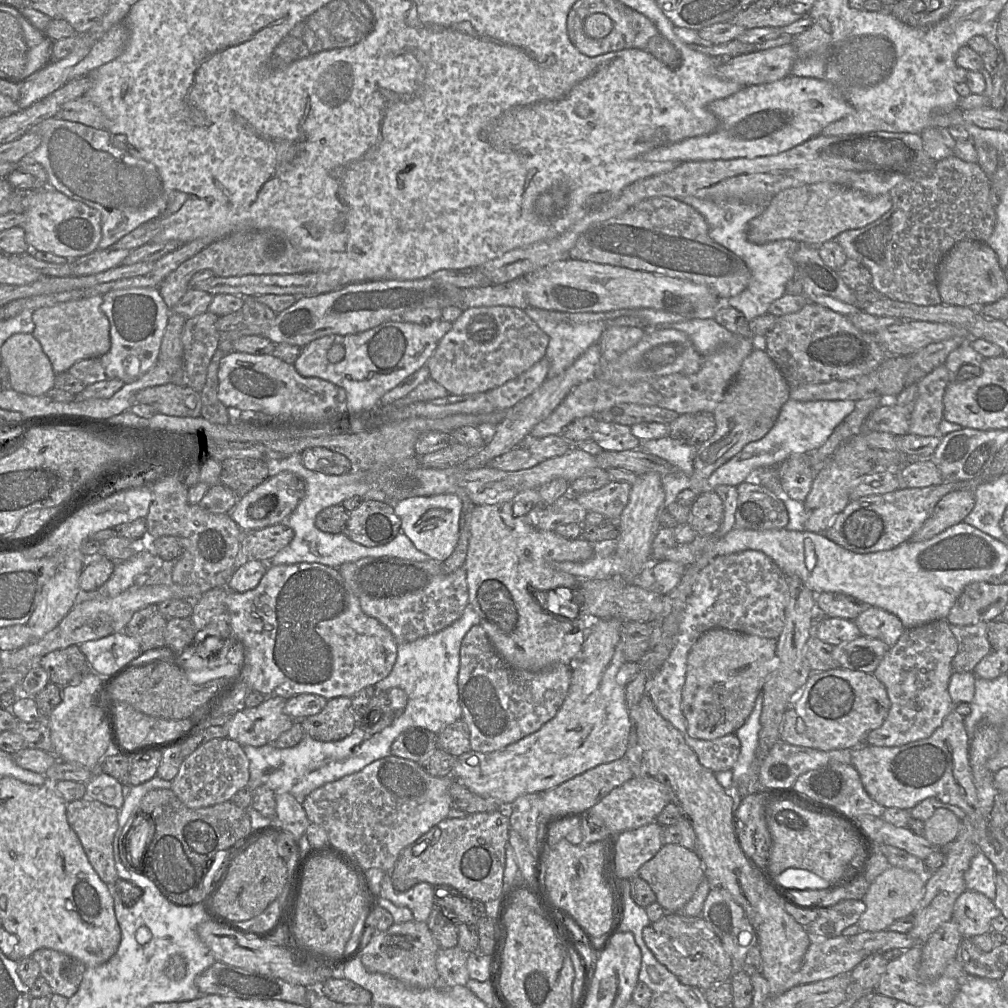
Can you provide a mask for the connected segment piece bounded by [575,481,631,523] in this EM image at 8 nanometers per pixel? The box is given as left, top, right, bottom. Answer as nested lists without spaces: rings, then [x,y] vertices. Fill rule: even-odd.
[[[610,481],[605,486],[575,496],[577,502],[588,512],[602,514],[607,520],[617,523],[628,503],[631,484]]]

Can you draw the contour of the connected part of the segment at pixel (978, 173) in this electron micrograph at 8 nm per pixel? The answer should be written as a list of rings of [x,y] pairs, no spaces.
[[[956,155],[949,156],[936,162],[934,171],[925,178],[912,179],[893,187],[890,192],[892,207],[878,220],[863,228],[846,230],[834,238],[842,247],[848,258],[863,263],[871,272],[871,286],[888,297],[890,300],[916,304],[919,306],[934,306],[942,303],[937,286],[937,268],[944,255],[958,242],[963,240],[975,240],[986,242],[994,231],[996,224],[996,209],[990,202],[991,182],[978,163],[966,162]]]

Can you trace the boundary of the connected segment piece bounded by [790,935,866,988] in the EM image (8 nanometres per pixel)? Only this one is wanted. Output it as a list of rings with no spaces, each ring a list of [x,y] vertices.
[[[840,935],[834,938],[811,936],[811,943],[804,955],[803,963],[798,972],[790,978],[790,988],[825,980],[841,973],[850,973],[864,958],[863,953],[852,948],[849,937]]]

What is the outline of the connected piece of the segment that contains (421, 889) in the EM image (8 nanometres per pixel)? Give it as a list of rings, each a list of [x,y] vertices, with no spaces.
[[[389,873],[381,881],[379,896],[396,906],[409,908],[413,919],[419,922],[427,922],[434,907],[433,885],[420,882],[405,892],[399,892],[394,890]]]

